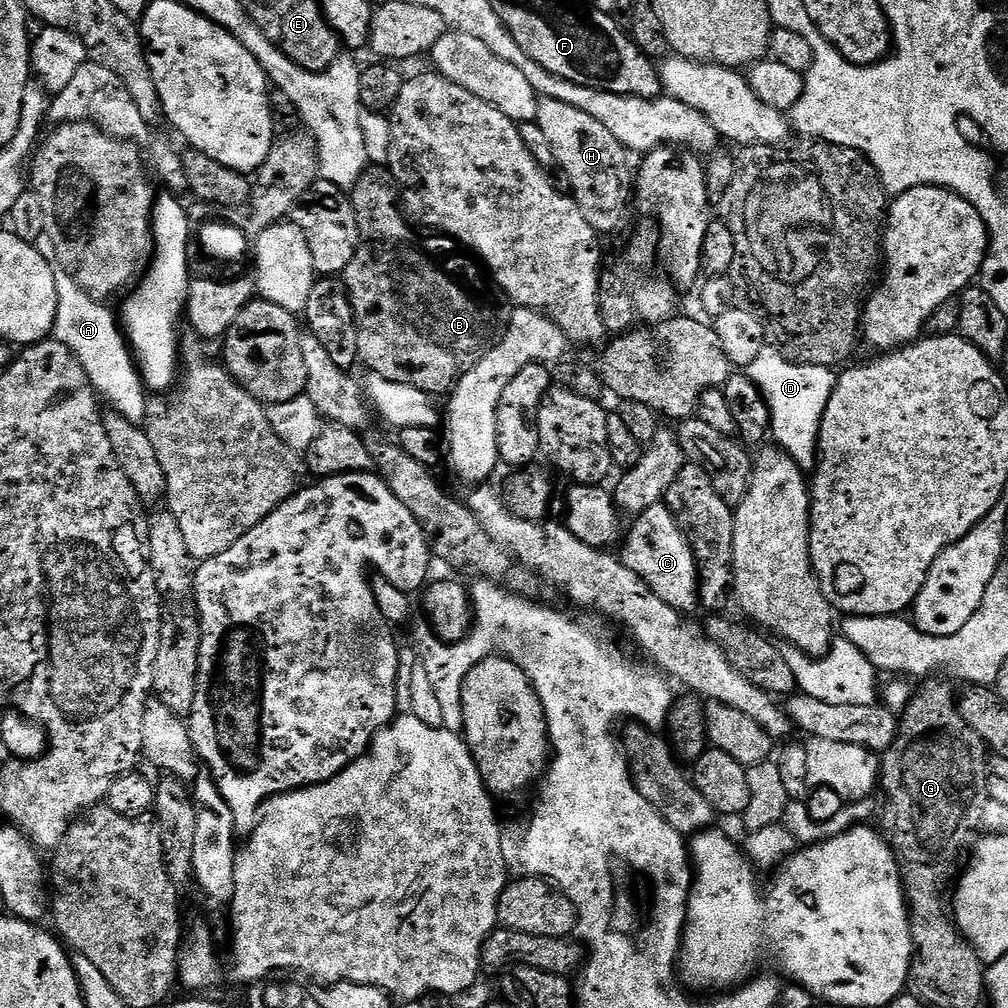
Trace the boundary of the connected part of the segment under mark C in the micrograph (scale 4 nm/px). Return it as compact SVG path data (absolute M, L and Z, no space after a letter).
M661 502L650 506L642 515L631 521L632 529L627 529L623 537L624 549L618 552L625 566L634 570L642 582L649 584L674 610L692 614L700 608L700 574L696 571L696 559L692 553L686 534L676 521L676 515L668 509L667 503Z

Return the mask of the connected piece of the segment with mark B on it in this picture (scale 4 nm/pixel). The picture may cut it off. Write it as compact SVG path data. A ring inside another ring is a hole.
M369 167L360 175L356 185L350 189L350 195L352 197L352 205L354 206L354 214L358 218L360 245L357 252L360 253L360 256L354 254L350 266L346 266L346 270L342 273L342 287L347 292L348 300L352 304L355 316L358 350L360 351L359 363L361 365L365 364L369 368L367 371L371 375L381 376L390 382L414 386L418 390L429 394L437 394L436 392L444 392L443 394L451 393L452 389L456 387L456 383L500 341L500 337L503 336L504 331L508 328L508 323L512 317L513 305L498 291L488 269L484 267L472 249L461 244L453 236L447 236L445 232L438 232L427 226L417 226L409 219L405 209L402 207L401 185L387 167Z

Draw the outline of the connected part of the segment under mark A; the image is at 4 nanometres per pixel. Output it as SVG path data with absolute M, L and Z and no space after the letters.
M57 271L56 285L58 314L54 329L55 339L66 345L76 355L78 362L82 362L82 370L86 370L93 388L105 401L108 399L116 407L113 409L119 415L132 424L143 425L150 415L147 400L149 397L117 317L115 320L98 301L91 300L88 297L91 295L76 285L69 272Z

